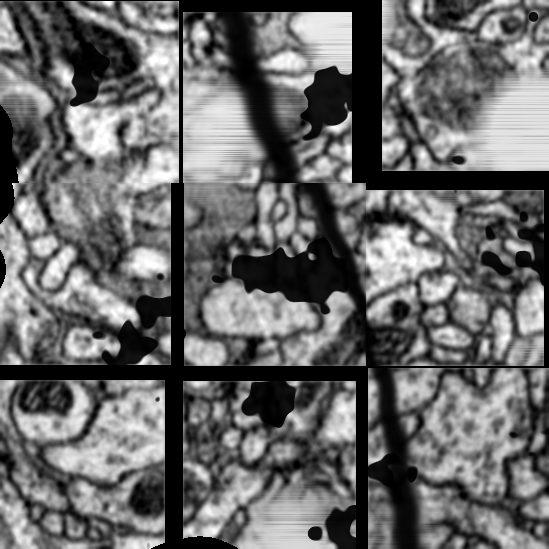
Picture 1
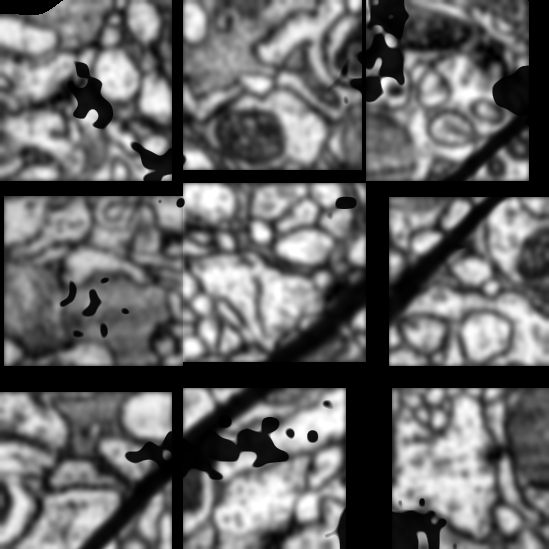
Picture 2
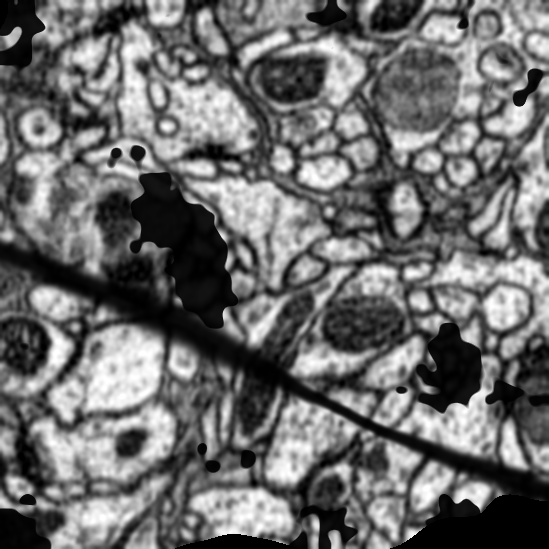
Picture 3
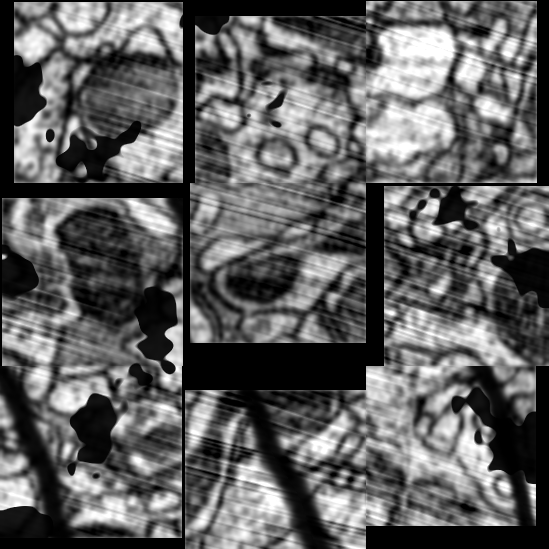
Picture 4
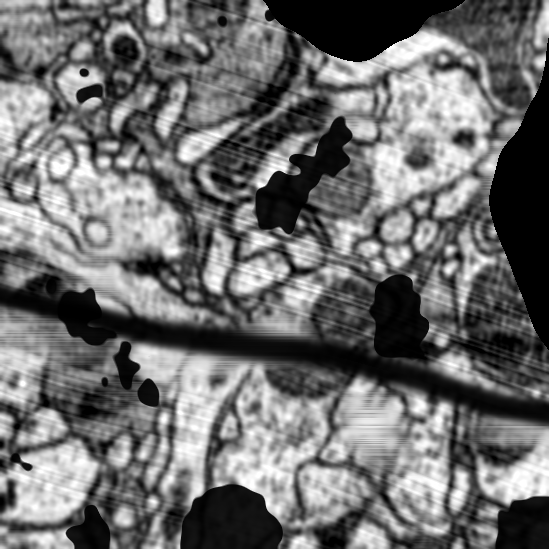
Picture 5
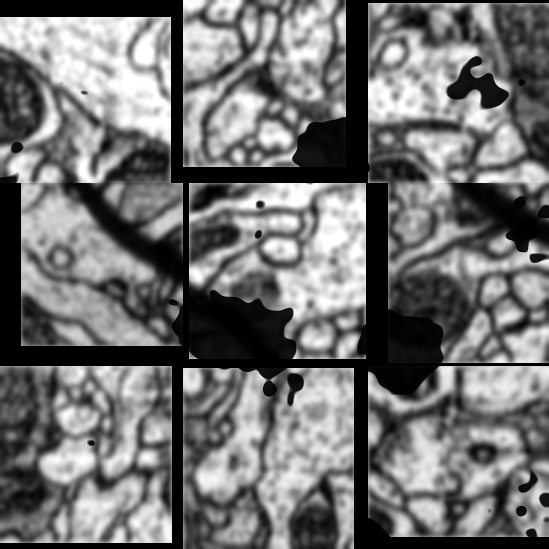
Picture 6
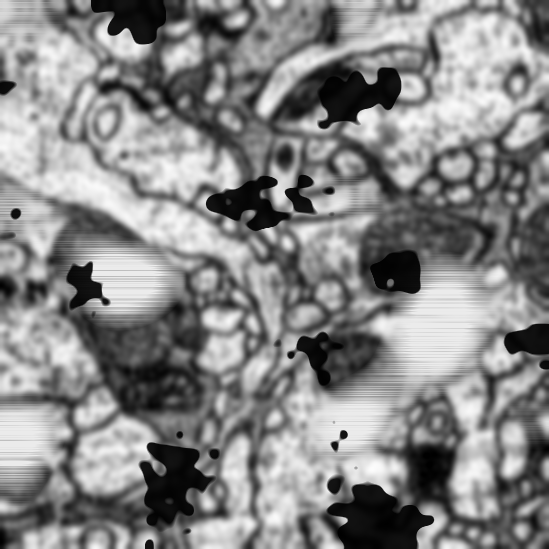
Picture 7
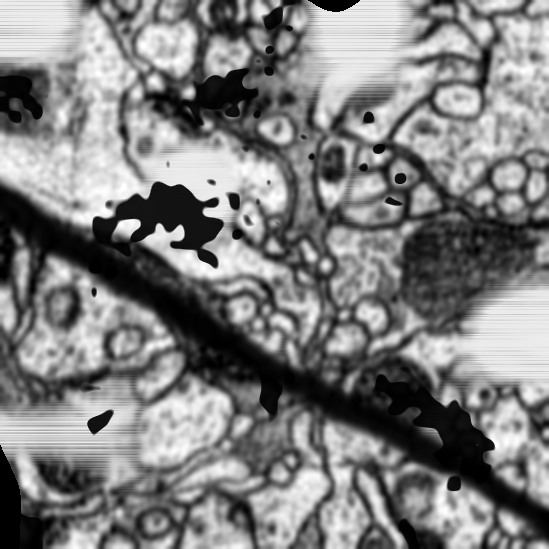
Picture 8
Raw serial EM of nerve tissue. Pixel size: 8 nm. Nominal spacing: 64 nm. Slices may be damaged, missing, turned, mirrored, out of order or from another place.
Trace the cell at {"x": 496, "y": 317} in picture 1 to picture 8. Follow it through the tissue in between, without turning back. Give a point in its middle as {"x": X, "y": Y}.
{"x": 511, "y": 437}

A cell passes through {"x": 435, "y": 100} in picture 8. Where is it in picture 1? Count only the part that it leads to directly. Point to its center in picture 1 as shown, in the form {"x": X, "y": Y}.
{"x": 507, "y": 26}

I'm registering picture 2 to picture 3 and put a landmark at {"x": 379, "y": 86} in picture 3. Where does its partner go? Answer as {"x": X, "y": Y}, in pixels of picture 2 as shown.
{"x": 351, "y": 139}

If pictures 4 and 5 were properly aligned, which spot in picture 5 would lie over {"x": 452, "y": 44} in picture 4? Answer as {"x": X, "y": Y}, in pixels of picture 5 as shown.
{"x": 81, "y": 462}

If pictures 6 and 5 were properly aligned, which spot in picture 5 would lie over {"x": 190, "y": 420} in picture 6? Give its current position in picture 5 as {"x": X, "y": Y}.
{"x": 126, "y": 501}

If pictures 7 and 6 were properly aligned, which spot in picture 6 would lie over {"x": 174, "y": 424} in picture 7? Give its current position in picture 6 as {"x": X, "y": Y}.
{"x": 19, "y": 527}

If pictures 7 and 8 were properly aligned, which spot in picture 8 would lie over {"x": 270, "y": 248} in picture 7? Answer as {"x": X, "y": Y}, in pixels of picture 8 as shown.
{"x": 309, "y": 265}

